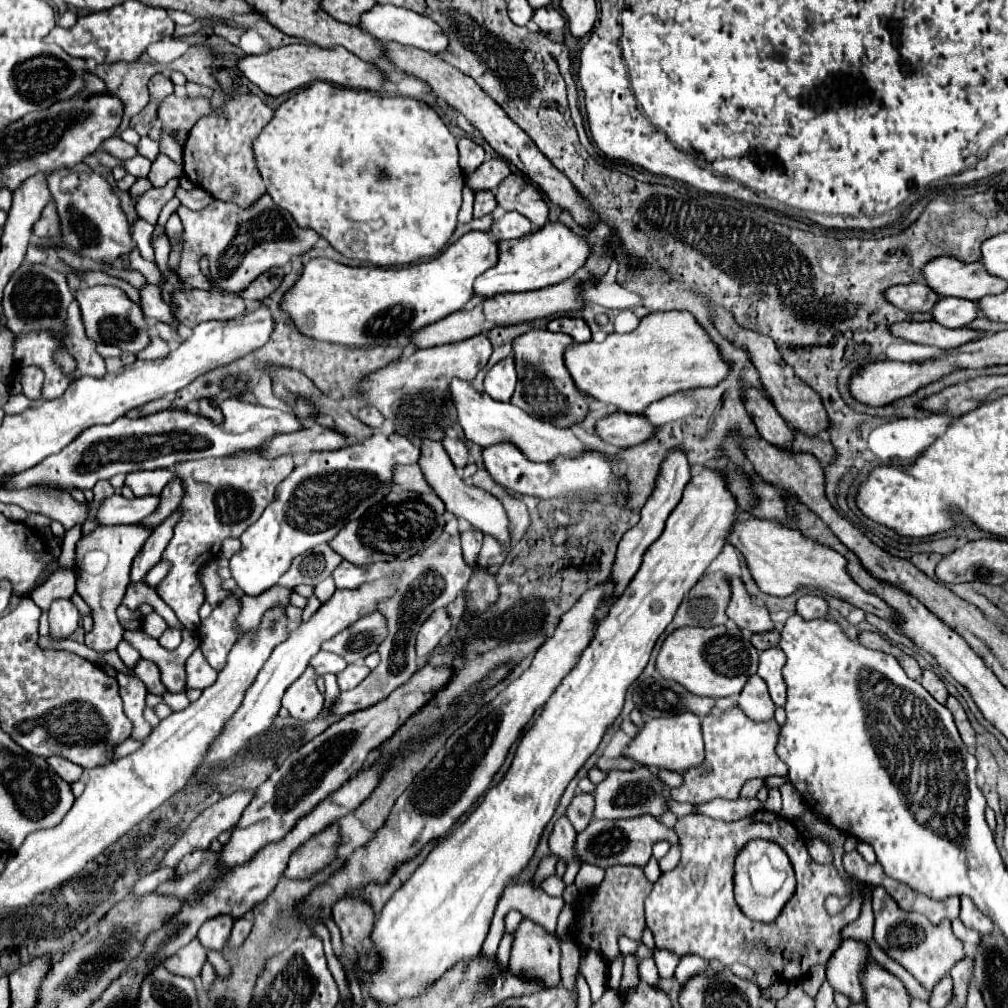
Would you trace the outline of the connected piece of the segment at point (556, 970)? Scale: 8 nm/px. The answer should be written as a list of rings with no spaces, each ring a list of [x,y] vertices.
[[[524,917],[514,933],[508,969],[512,971],[512,975],[522,977],[526,981],[546,983],[548,987],[554,987],[556,983],[560,983],[560,941],[558,941],[558,937],[548,933],[538,923],[530,921],[528,917]]]

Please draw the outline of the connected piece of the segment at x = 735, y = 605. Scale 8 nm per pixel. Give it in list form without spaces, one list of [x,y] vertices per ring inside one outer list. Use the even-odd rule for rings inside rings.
[[[730,577],[732,583],[732,599],[728,605],[728,617],[746,633],[766,633],[774,629],[774,621],[766,605],[752,603],[744,583],[740,577]]]

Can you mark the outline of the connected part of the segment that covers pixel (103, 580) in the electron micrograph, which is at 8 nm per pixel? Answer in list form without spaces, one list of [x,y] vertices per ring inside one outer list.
[[[102,525],[98,527],[96,531],[88,533],[88,537],[82,537],[76,545],[76,569],[80,571],[80,579],[76,581],[76,591],[80,593],[80,597],[92,607],[94,611],[94,627],[92,631],[86,635],[86,645],[94,651],[110,651],[110,649],[116,649],[116,645],[122,641],[122,625],[118,623],[118,617],[116,617],[116,607],[120,605],[122,597],[124,597],[124,591],[126,591],[126,585],[130,581],[130,567],[132,567],[132,561],[134,557],[138,555],[138,551],[142,549],[142,545],[146,543],[146,539],[150,537],[152,529],[150,527],[144,527],[144,525]]]

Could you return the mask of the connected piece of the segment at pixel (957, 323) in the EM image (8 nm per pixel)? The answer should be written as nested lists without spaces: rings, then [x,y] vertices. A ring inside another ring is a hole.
[[[942,297],[930,313],[944,327],[954,329],[954,327],[966,327],[968,323],[972,323],[980,315],[980,305],[978,301]]]

